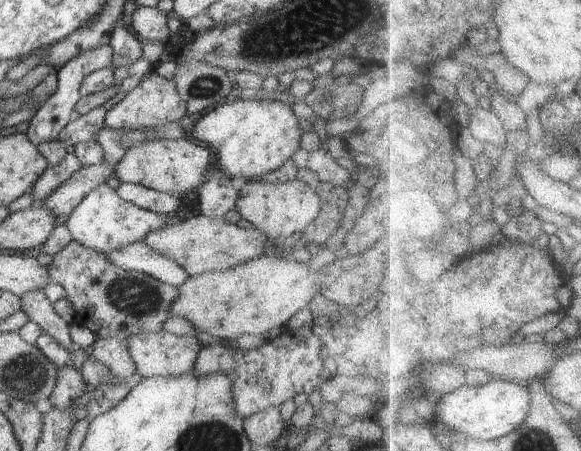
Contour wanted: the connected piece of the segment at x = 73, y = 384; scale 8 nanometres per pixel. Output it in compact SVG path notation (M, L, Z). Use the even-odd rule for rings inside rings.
M72 365L60 367L58 379L56 379L56 385L54 385L50 398L52 406L58 407L62 411L73 409L74 401L84 395L87 387L81 371L77 371Z

